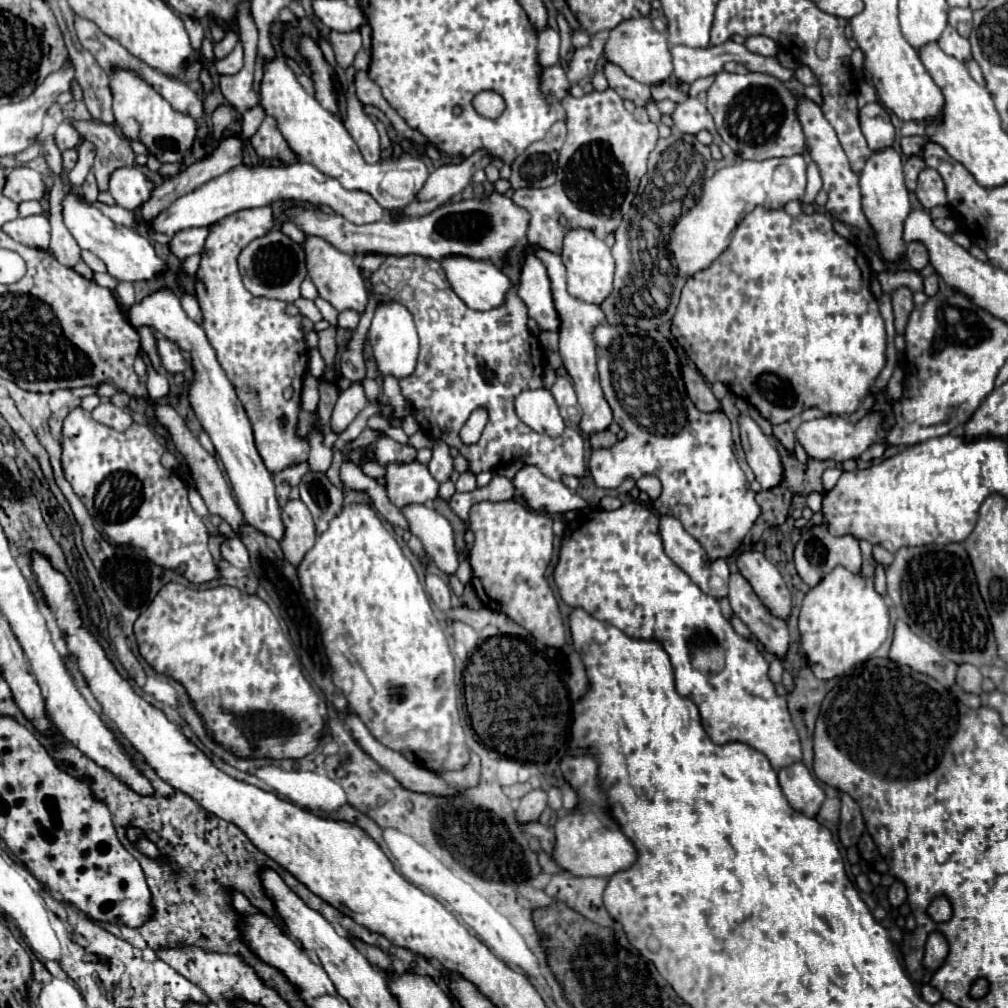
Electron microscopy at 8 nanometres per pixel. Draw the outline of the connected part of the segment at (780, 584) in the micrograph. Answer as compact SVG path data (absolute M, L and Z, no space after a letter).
M740 551L736 555L738 571L756 587L756 593L776 615L788 619L790 613L790 591L778 569L760 551Z

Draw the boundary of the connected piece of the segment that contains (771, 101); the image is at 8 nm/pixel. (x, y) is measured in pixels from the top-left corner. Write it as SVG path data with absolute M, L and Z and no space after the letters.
M720 71L708 89L708 111L724 143L742 159L790 157L804 151L804 133L796 117L796 99L790 89L776 77L766 73L736 75Z

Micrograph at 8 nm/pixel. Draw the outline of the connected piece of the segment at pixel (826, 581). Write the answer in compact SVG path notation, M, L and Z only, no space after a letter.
M836 567L816 587L812 587L800 611L800 637L810 669L818 679L832 679L846 669L864 663L884 643L890 627L890 609L886 597L874 589L874 577Z

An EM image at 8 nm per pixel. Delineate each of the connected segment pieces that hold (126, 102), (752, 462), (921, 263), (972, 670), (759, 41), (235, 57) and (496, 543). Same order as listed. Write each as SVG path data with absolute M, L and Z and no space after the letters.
M114 71L110 79L114 95L114 115L122 133L130 139L140 139L148 153L154 155L160 163L182 161L192 151L196 139L196 123L192 123L190 117L172 111L170 103L162 99L152 87L148 87L148 83L136 79L132 71Z
M740 415L738 425L746 461L752 467L756 481L762 485L762 489L772 489L782 481L782 463L775 438L764 435L750 415Z
M910 243L906 247L906 261L916 271L924 269L928 265L928 251L926 251L926 247L922 243Z
M962 663L958 665L958 675L956 675L956 685L962 689L962 691L968 691L968 693L980 693L980 683L982 683L982 673L978 667L970 665L970 663Z
M754 35L754 37L748 37L746 43L744 43L752 53L760 53L760 55L768 55L768 57L774 57L778 53L778 45L774 39L770 37L764 37L764 35Z
M239 42L236 45L236 49L232 51L232 55L228 55L228 57L224 57L224 59L212 59L212 65L214 65L214 69L218 71L218 75L234 75L234 73L238 73L238 71L242 69L242 65L244 65L242 57L244 57L244 47L242 47L242 43Z
M514 499L500 503L484 501L472 507L470 527L474 529L474 547L470 553L472 585L482 605L506 613L544 647L562 649L566 629L558 601L544 577L554 543L552 519Z

